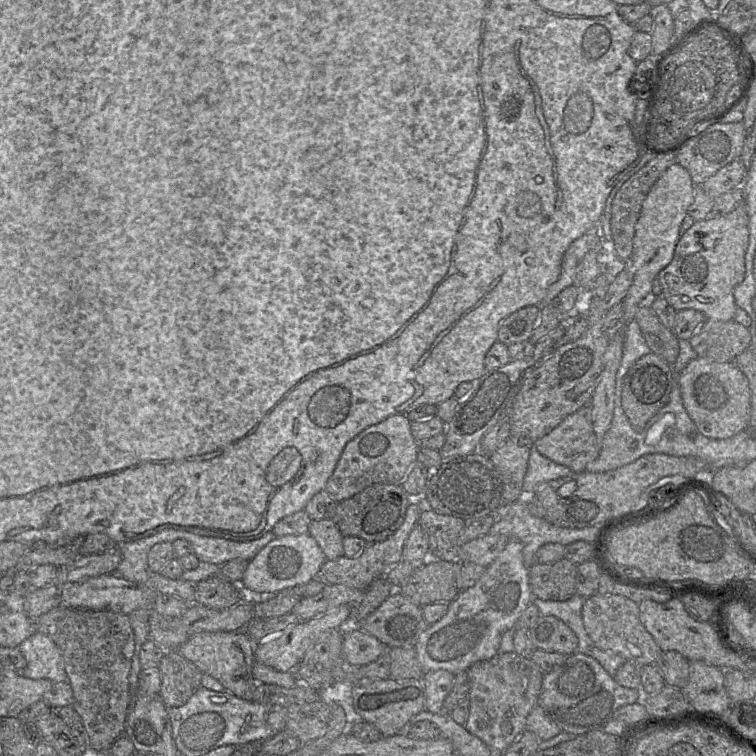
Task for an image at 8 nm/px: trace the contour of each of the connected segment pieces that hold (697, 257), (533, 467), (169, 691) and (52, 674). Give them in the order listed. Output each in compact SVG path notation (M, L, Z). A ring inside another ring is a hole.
M745 203L739 205L734 211L726 215L720 217L708 217L701 221L695 221L695 223L683 235L680 236L679 241L675 247L672 261L657 276L662 286L662 296L676 311L681 311L685 309L694 309L702 312L707 319L715 319L720 321L734 320L737 305L735 303L733 291L734 288L738 284L740 284L745 277L745 253L747 251L748 242L749 242L748 214ZM682 296L689 297L689 300L687 302L683 302L681 300Z
M531 445L528 466L522 485L523 496L533 495L537 487L544 482L565 477L571 473L570 468L546 458Z
M167 651L159 663L159 698L168 707L183 706L202 686L203 672L177 651Z
M36 631L19 648L27 661L23 676L30 679L49 679L52 682L69 682L61 651L47 635Z

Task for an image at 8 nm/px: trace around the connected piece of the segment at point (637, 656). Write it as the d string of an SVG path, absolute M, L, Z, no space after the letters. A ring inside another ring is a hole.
M595 592L584 600L582 619L585 631L599 648L641 665L654 664L658 660L661 650L640 621L638 603L631 599L615 593Z

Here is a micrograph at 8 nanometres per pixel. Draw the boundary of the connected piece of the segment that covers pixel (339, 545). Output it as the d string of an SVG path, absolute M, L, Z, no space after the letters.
M332 518L312 520L308 533L316 540L327 560L334 560L344 555L344 536Z

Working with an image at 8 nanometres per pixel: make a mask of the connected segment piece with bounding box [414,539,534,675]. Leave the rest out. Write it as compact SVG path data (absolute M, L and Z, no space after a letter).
M510 539L499 556L485 568L477 583L472 587L461 590L449 602L446 614L422 632L414 649L423 673L444 669L456 675L462 670L467 670L476 662L490 659L499 653L503 633L516 628L519 616L532 603L534 598L529 583L530 567L526 567L524 564L522 550L523 543L519 539Z

